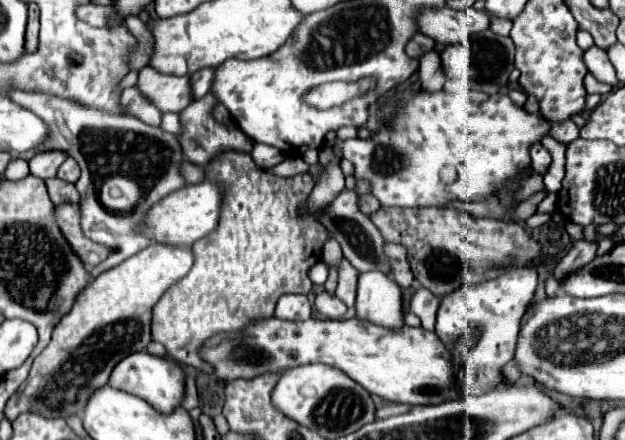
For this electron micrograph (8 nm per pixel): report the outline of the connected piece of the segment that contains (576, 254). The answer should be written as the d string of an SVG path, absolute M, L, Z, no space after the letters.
M587 240L575 242L571 250L557 264L557 268L561 270L555 270L555 278L559 280L559 274L567 274L567 270L577 270L579 266L585 266L587 262L591 262L591 258L595 258L595 254L597 254L597 242Z

